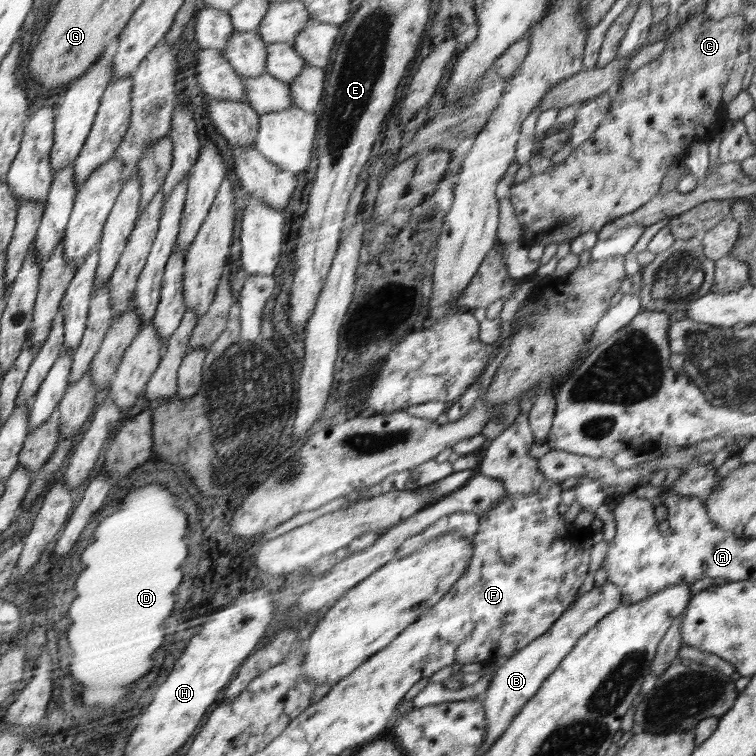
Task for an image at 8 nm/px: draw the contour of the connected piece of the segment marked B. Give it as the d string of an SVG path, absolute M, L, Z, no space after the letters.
M608 582L594 586L589 592L576 599L544 635L508 657L508 660L493 675L486 690L485 720L488 722L489 732L481 746L482 755L493 746L493 742L498 740L505 728L510 726L512 720L520 714L520 709L538 692L544 680L576 646L578 640L620 603L619 586Z

